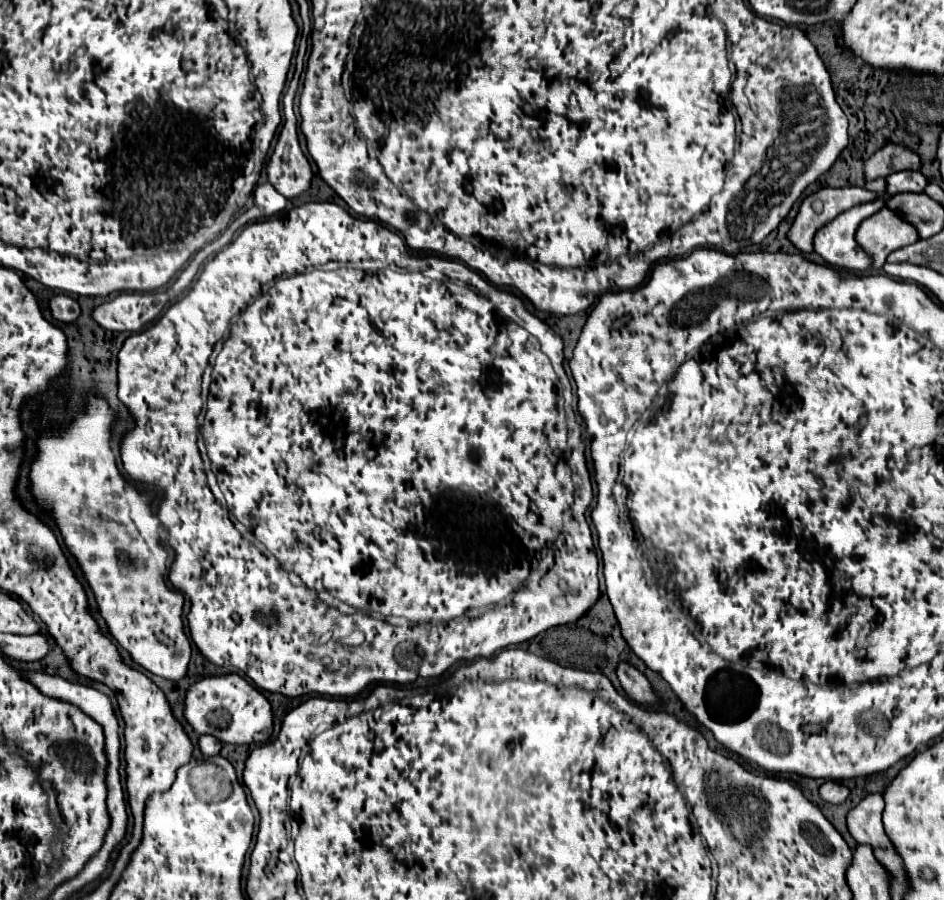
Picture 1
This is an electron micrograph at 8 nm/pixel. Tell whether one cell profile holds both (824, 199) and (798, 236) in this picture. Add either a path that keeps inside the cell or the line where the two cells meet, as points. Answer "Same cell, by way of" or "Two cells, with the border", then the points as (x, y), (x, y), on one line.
Same cell, by way of (806, 203)

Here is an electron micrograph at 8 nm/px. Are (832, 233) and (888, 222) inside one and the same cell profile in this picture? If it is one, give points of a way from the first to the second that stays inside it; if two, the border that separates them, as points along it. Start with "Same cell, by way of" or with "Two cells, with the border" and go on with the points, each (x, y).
Two cells, with the border (871, 266), (870, 256), (856, 243), (855, 234), (864, 219), (871, 217), (874, 213), (878, 213), (885, 206)

